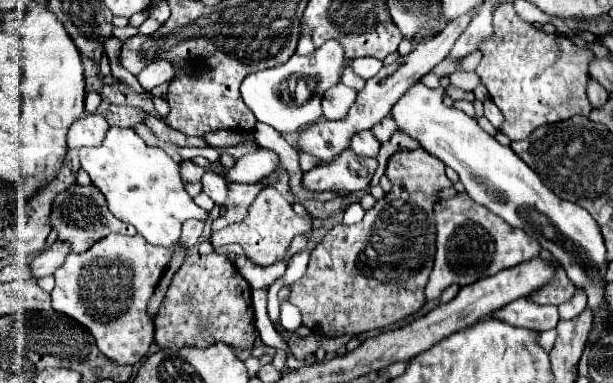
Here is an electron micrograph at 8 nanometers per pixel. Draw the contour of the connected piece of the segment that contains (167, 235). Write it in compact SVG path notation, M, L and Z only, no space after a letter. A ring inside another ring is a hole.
M112 126L100 148L80 150L82 170L88 172L94 186L104 192L108 210L122 222L128 222L150 244L174 246L180 240L180 226L188 218L207 220L209 213L196 208L182 186L180 166L160 148L146 146L130 128Z

